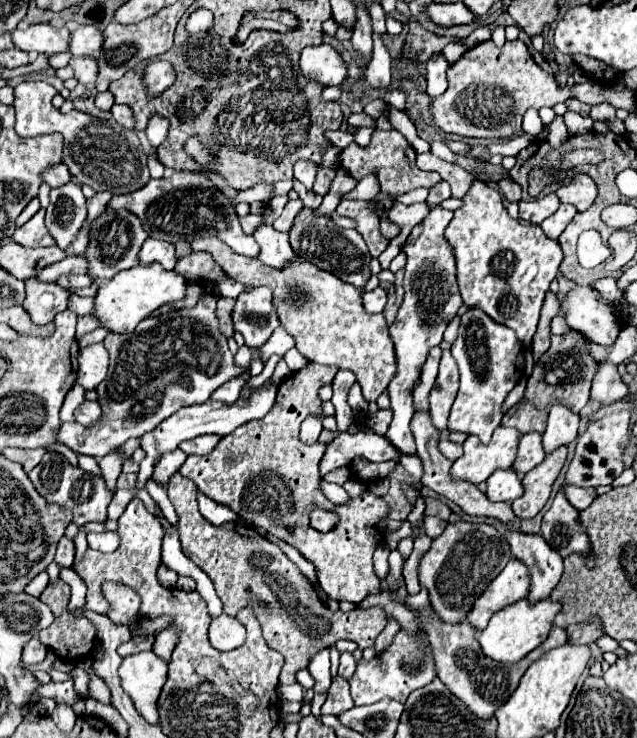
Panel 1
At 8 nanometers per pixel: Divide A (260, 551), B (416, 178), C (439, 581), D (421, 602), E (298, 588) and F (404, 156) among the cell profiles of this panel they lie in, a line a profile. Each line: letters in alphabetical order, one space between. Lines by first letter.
A E
B F
C
D

